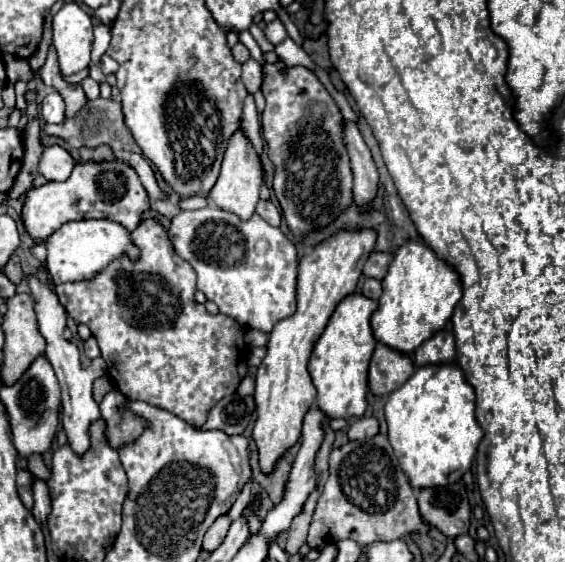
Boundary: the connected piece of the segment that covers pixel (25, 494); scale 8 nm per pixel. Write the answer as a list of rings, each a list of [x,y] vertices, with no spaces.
[[[19,468],[17,470],[17,490],[19,490],[19,498],[23,500],[25,508],[31,510],[33,508],[33,474]]]

